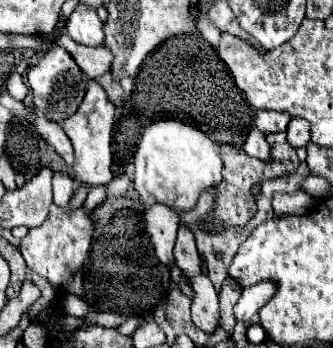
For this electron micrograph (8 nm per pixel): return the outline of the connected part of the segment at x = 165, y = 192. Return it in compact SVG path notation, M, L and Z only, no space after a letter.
M164 119L148 125L140 137L134 153L134 185L144 201L146 195L154 195L158 203L168 205L174 211L186 211L196 205L198 193L214 187L222 179L222 159L216 153L214 141L196 127L190 127L176 119Z

